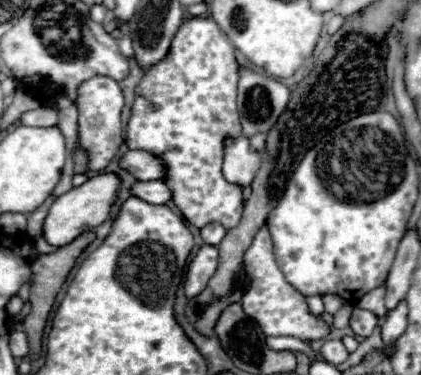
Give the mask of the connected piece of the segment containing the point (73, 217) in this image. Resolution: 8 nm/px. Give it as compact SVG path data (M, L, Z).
M107 172L107 174L93 176L85 184L75 186L67 194L59 196L53 202L53 206L45 218L45 224L43 224L43 236L47 238L47 242L53 246L65 246L71 240L75 240L79 234L87 232L91 228L97 228L99 224L109 220L119 184L121 184L121 178L113 172Z

